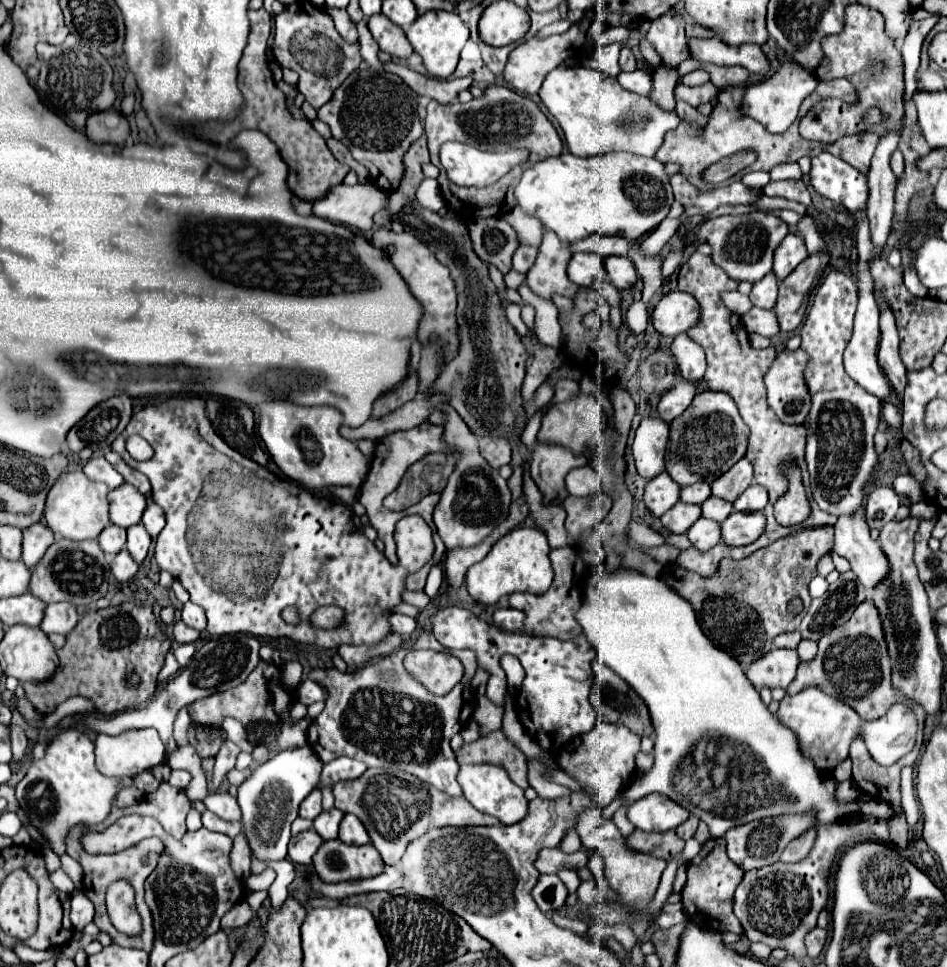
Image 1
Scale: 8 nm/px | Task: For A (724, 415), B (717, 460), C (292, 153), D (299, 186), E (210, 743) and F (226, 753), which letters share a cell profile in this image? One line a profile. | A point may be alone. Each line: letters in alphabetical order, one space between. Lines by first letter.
A B
C D
E
F

